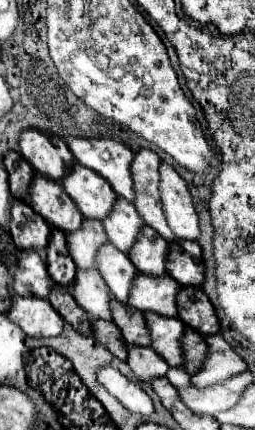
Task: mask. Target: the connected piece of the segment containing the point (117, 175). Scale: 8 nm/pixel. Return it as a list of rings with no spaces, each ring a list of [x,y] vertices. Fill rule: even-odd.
[[[69,136],[65,142],[79,164],[101,174],[119,196],[127,198],[129,202],[135,200],[131,188],[131,172],[129,172],[133,152],[129,150],[129,146],[113,138],[97,140],[97,138]]]

